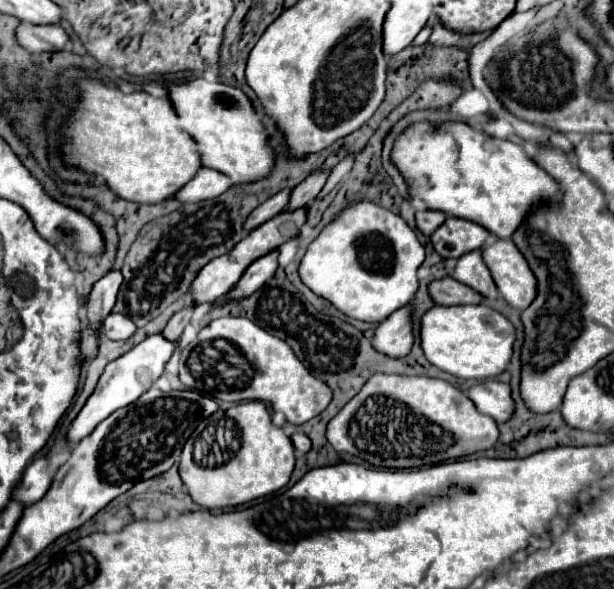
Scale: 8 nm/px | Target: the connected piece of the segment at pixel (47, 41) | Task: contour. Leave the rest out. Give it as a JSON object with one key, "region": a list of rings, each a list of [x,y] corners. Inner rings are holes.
{"region":[[[21,23],[17,29],[19,43],[33,53],[55,53],[69,45],[69,35],[61,25],[29,25]]]}

